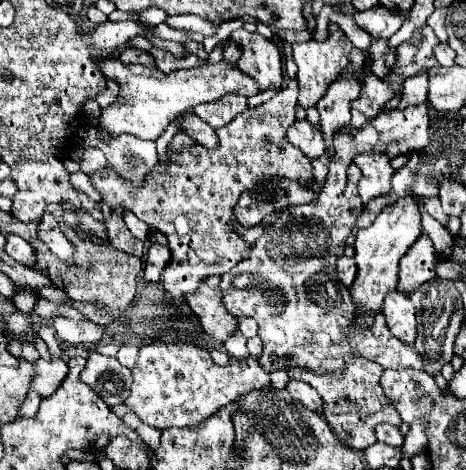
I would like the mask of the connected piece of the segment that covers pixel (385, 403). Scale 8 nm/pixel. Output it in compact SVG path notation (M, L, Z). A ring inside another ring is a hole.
M349 355L349 359L345 359L343 371L329 371L325 375L315 375L313 371L305 371L303 367L301 369L287 367L285 371L291 379L301 379L301 381L309 383L313 389L317 389L317 393L323 399L323 413L321 413L323 419L329 423L333 433L347 447L363 451L363 447L369 447L377 441L375 427L379 423L391 423L395 427L399 427L403 423L397 409L393 407L393 403L389 403L389 399L385 399L383 387L379 383L383 369L369 359L363 359L359 355Z

